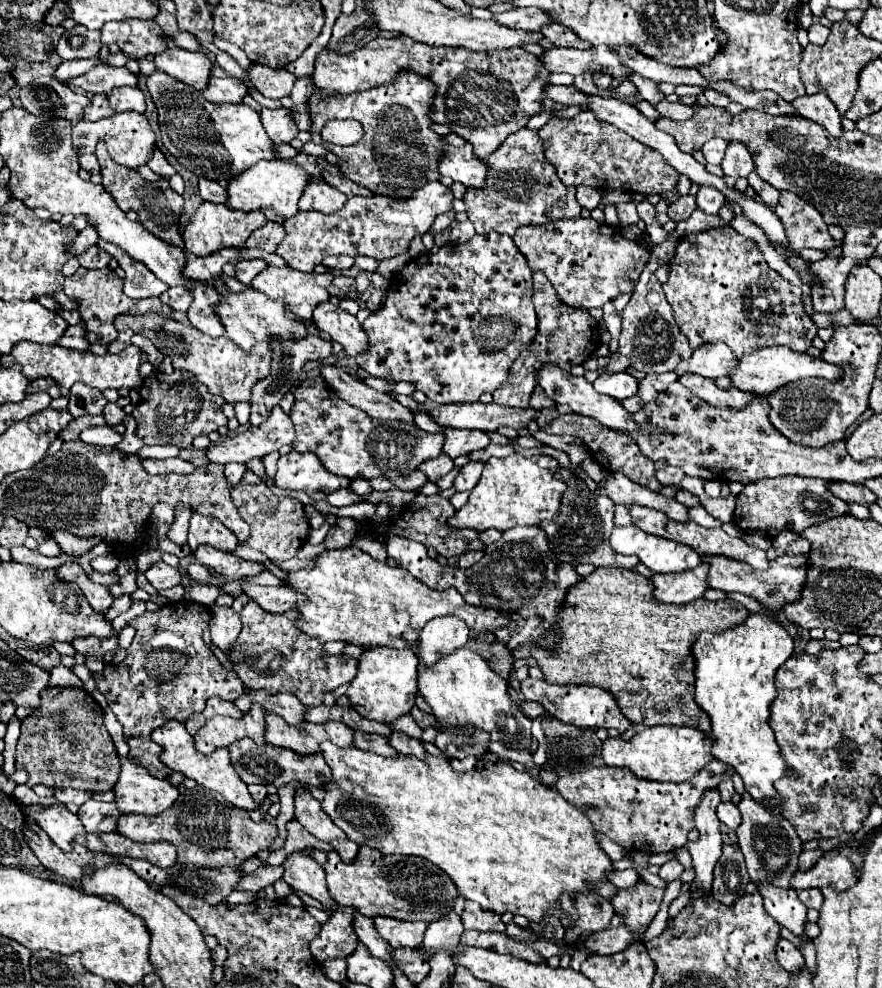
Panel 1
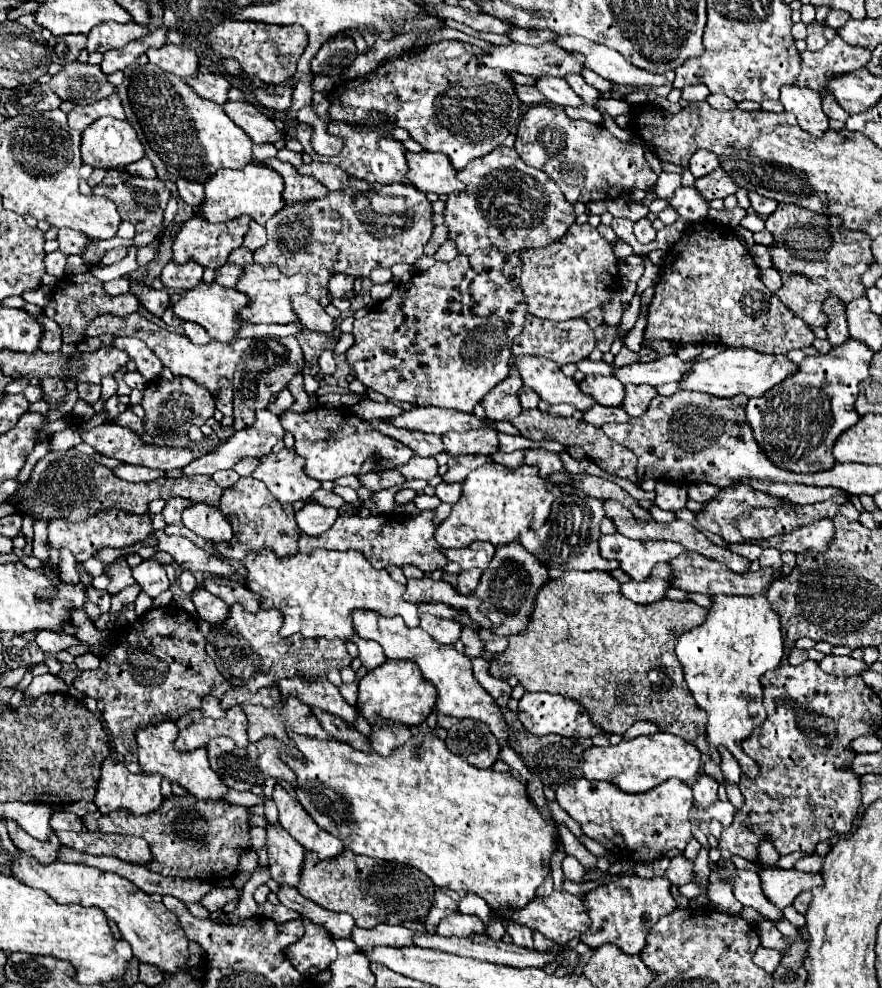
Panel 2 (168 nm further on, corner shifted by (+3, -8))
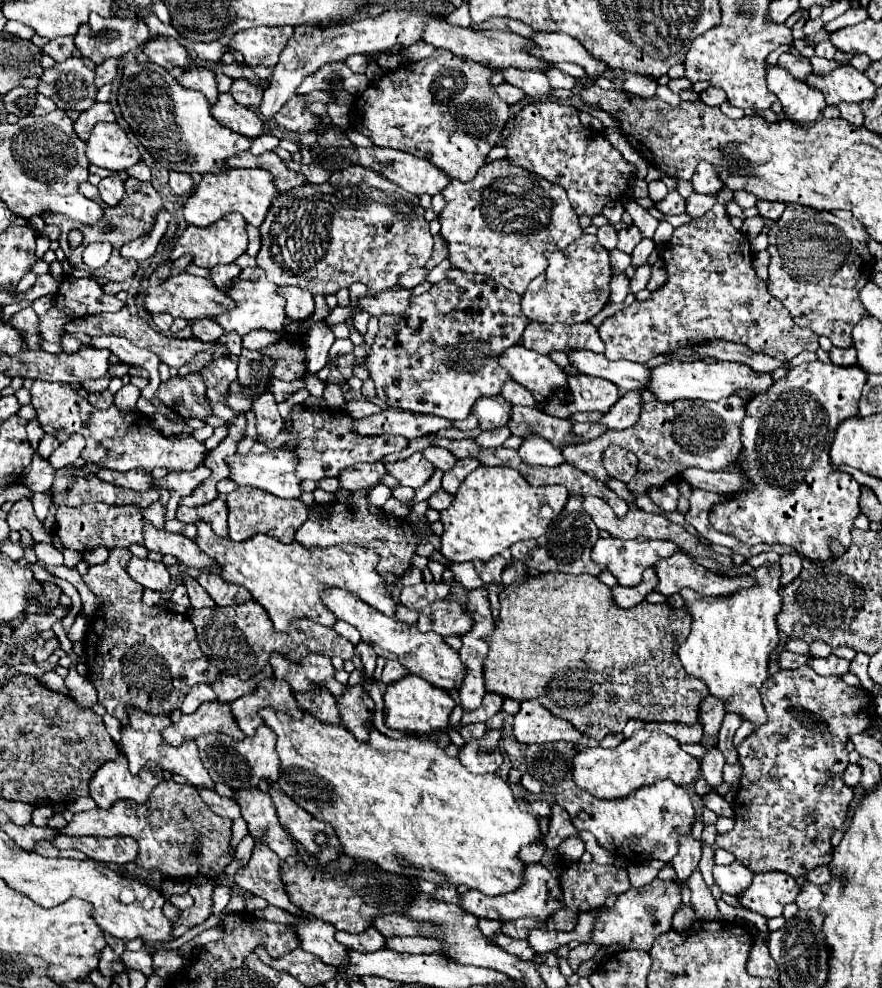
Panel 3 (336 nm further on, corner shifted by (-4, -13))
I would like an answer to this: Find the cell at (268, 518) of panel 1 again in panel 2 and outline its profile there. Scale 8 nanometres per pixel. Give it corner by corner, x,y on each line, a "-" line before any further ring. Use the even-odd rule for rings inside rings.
240,478
232,488
228,488
222,494
220,510
234,530
234,538
230,540
230,544
218,544
222,556
244,562
244,558
248,558
250,554
260,554
266,548
272,550
278,558
290,558
298,552
300,528
294,520
292,504
280,504
256,478

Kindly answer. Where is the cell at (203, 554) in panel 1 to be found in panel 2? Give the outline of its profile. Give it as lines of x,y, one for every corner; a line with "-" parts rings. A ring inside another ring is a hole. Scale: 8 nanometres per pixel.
162,530
156,532
156,538
158,538
158,548
140,548
138,554
146,560
146,558
152,558
154,552
158,550
164,550
168,552
174,562
182,568
182,570
190,570
190,572
208,572
208,574
214,574
214,576
230,576
234,574
234,568
220,560
220,558
214,558
210,554
206,554
202,548
194,546
188,538
182,538
182,536
166,536

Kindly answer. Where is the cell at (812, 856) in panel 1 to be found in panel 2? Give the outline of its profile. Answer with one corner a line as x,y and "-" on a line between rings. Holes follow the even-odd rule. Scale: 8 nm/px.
818,854
804,856
804,858
800,858
796,862
794,868
800,870
800,872
820,872
820,868
822,868
822,856
818,856

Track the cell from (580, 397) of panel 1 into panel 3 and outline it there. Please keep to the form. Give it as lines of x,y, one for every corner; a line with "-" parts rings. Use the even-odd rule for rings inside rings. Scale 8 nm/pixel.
513,345
499,355
501,367
525,389
531,393
551,395
553,387
567,383
567,375
559,365
555,365
549,357
539,355
537,351
529,351
523,345

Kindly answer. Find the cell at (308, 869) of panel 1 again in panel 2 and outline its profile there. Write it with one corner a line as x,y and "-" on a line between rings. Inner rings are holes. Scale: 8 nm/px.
272,824
266,826
266,846
272,880
296,888
302,878
304,848
284,828

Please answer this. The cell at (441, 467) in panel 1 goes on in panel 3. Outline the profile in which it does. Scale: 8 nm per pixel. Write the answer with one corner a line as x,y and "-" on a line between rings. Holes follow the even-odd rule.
413,453
411,457
403,459
403,461
395,461
395,463
389,463
385,465
387,473
393,475
401,485
407,485
407,487
421,487
425,481
429,481
429,477
433,475
433,467
431,463
421,455
421,453

